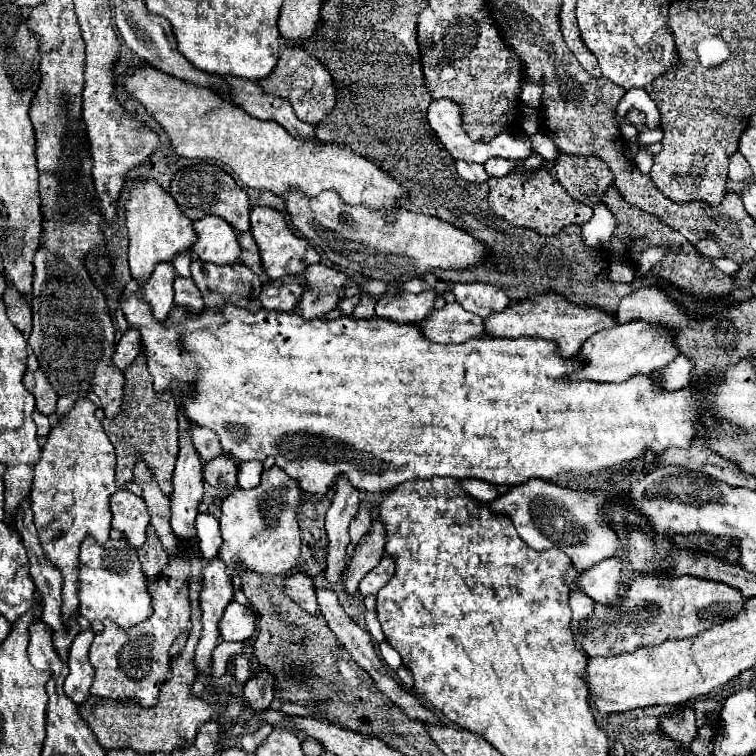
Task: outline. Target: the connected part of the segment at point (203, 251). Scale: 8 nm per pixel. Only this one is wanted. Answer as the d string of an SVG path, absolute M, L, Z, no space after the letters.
M207 215L203 219L197 219L193 227L197 233L197 241L193 243L191 251L197 259L219 265L233 265L239 261L241 249L237 233L225 219Z

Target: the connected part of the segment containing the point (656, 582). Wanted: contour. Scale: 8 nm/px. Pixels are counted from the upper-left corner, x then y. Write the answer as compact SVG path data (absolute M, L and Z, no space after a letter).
M641 575L631 579L619 601L613 607L595 605L595 613L579 625L581 649L587 657L613 657L621 653L633 653L643 645L659 645L667 639L695 637L701 631L735 617L745 597L729 585L697 579L691 575L663 579L659 575Z

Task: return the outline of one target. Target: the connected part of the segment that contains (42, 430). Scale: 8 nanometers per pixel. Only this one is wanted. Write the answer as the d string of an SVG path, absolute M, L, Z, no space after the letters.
M35 409L35 411L33 411L33 421L35 421L35 425L37 425L37 435L39 435L41 439L47 437L49 431L51 431L51 421L49 421L49 417L43 415L43 413L39 413L39 411Z

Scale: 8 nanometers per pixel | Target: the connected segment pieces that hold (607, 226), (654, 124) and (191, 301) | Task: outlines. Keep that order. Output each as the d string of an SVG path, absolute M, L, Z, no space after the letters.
M597 203L593 211L595 211L593 219L581 227L581 235L583 235L585 247L599 253L603 249L605 251L609 249L609 239L615 229L615 217L603 203Z
M631 89L631 91L627 91L627 93L621 97L621 101L619 101L619 105L617 105L617 113L615 113L617 123L623 121L625 113L627 113L629 109L638 109L645 113L646 126L648 129L655 129L660 126L660 114L659 111L657 111L657 105L651 101L651 97L647 95L645 89Z
M175 277L175 307L187 307L191 313L199 313L199 309L203 309L203 299L201 293L195 285L195 281L191 281L191 277Z

